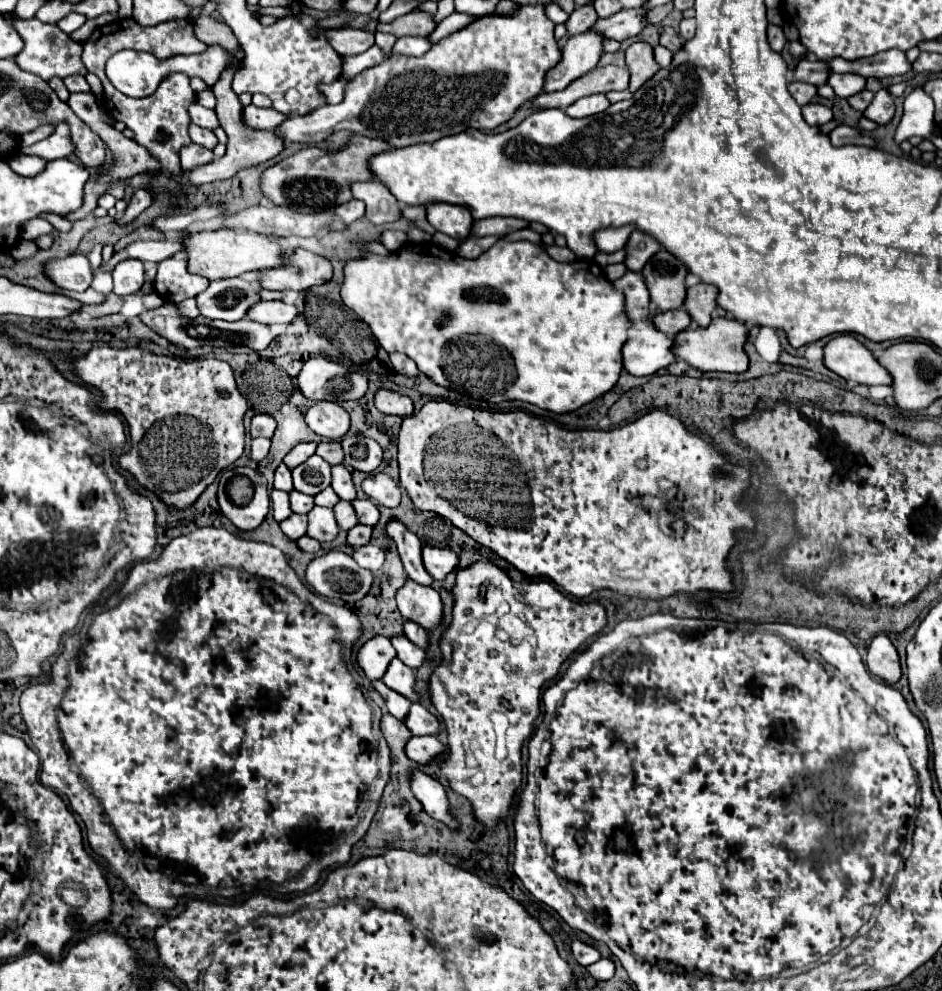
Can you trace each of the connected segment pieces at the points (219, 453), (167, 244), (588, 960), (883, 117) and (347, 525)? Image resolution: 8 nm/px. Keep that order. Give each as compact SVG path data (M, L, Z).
M94 347L74 363L74 373L84 383L94 385L104 393L100 409L120 411L130 421L132 449L120 455L120 467L130 471L142 487L152 489L164 503L176 509L192 505L200 493L216 479L216 475L244 453L242 417L248 411L248 401L236 389L232 367L220 359L206 357L186 361L168 355L154 355L138 347Z
M180 239L170 241L136 241L128 245L126 249L114 253L108 265L102 265L100 271L112 271L114 265L118 265L122 259L140 259L140 261L164 261L166 257L172 257L176 251L182 249Z
M574 941L572 943L572 953L574 953L576 961L580 965L584 965L584 967L588 967L588 965L592 965L592 963L596 963L600 959L598 949L588 945L588 943L584 943L584 941Z
M880 89L874 95L872 103L864 111L864 117L876 121L878 125L884 125L884 123L888 123L894 117L894 103L892 103L892 99L890 99L890 95L888 95L886 89Z
M338 501L334 505L334 517L336 517L336 523L340 529L348 531L352 529L354 525L358 525L358 519L356 519L356 513L354 513L354 507L348 503L348 501Z

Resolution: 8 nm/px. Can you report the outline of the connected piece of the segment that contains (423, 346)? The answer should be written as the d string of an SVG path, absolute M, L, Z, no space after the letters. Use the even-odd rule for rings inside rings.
M496 241L478 259L464 259L434 243L406 243L406 245L408 247L402 247L390 255L368 253L358 259L348 259L344 265L344 283L340 289L340 297L344 305L350 307L372 329L372 335L378 339L378 345L386 349L386 353L408 355L418 365L418 369L440 387L462 391L466 395L472 395L474 399L484 399L488 403L520 399L524 403L532 403L540 409L548 409L554 413L576 411L578 407L608 393L618 381L622 371L622 345L626 341L626 331L628 331L628 319L624 313L624 295L612 289L612 283L606 279L602 267L592 259L582 261L582 273L580 273L580 261L558 263L540 245L530 241L514 241L514 243ZM502 349L512 357L514 367L502 367L504 365Z

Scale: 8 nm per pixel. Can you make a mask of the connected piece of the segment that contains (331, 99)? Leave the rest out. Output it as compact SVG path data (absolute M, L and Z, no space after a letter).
M340 77L338 81L334 81L334 85L322 85L322 91L326 93L328 103L340 103L344 99L344 89L348 85L348 79Z

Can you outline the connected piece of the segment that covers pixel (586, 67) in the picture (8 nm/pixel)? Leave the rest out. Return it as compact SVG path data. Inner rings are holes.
M592 31L568 37L562 59L554 65L544 79L544 91L562 91L574 79L590 72L602 55L602 37Z

